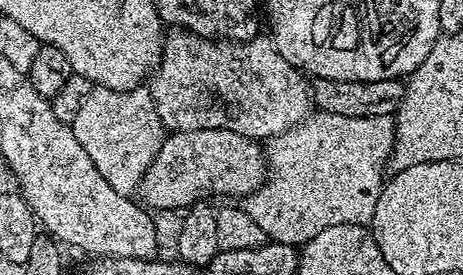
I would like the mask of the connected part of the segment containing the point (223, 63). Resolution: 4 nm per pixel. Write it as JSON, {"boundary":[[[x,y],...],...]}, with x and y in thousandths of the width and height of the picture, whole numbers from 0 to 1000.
{"boundary":[[[376,102],[354,124],[348,215],[328,280],[330,371],[350,458],[365,476],[488,469],[527,498],[579,505],[665,425],[672,407],[672,309],[661,269],[620,229],[620,215],[572,149],[523,167],[464,164],[428,149],[423,135],[400,135],[393,105]]]}

